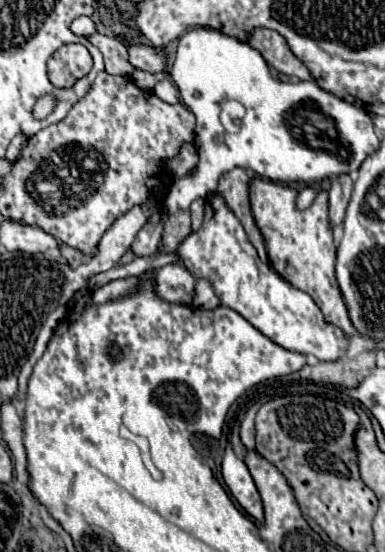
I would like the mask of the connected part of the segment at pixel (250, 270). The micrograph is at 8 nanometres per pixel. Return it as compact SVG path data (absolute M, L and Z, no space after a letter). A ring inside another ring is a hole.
M219 194L207 200L205 220L201 228L181 240L175 254L195 278L205 278L211 282L223 306L239 312L261 334L279 346L301 354L313 354L319 360L337 360L345 354L349 340L345 338L343 330L325 324L321 310L309 294L291 286L287 280L275 274L271 266L267 270L267 266L261 264L257 250L249 242L241 222L235 218Z

